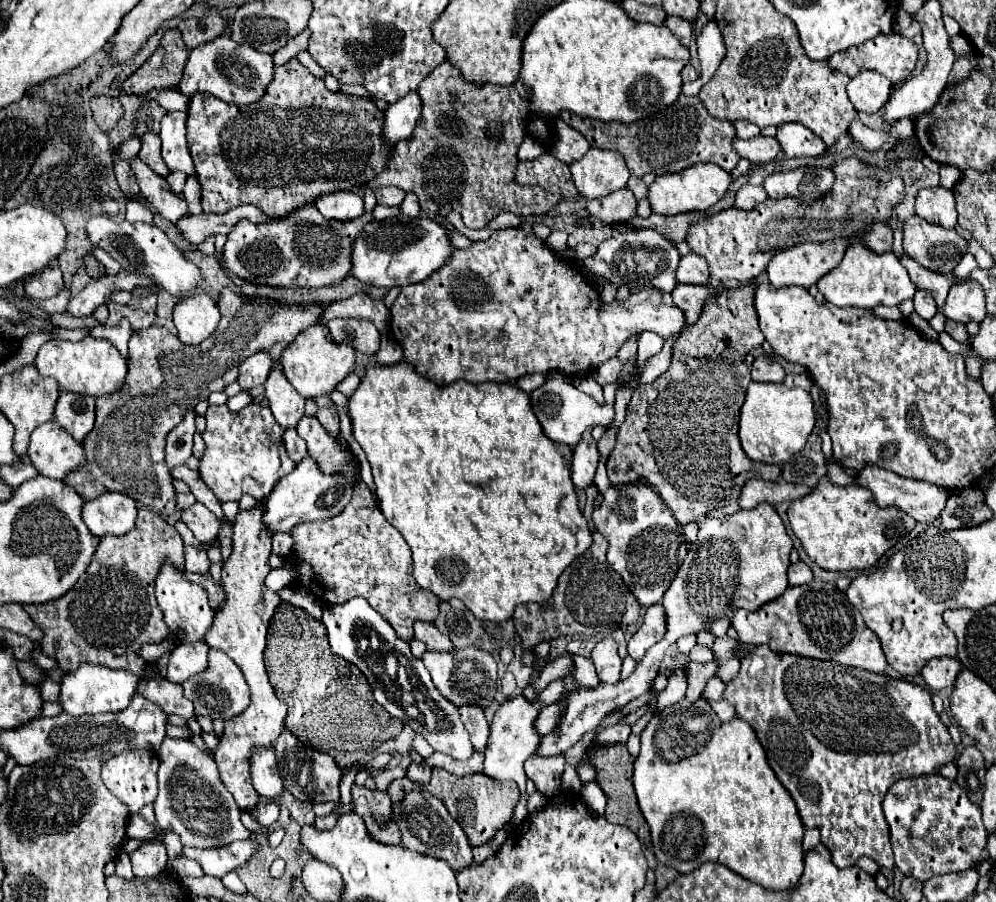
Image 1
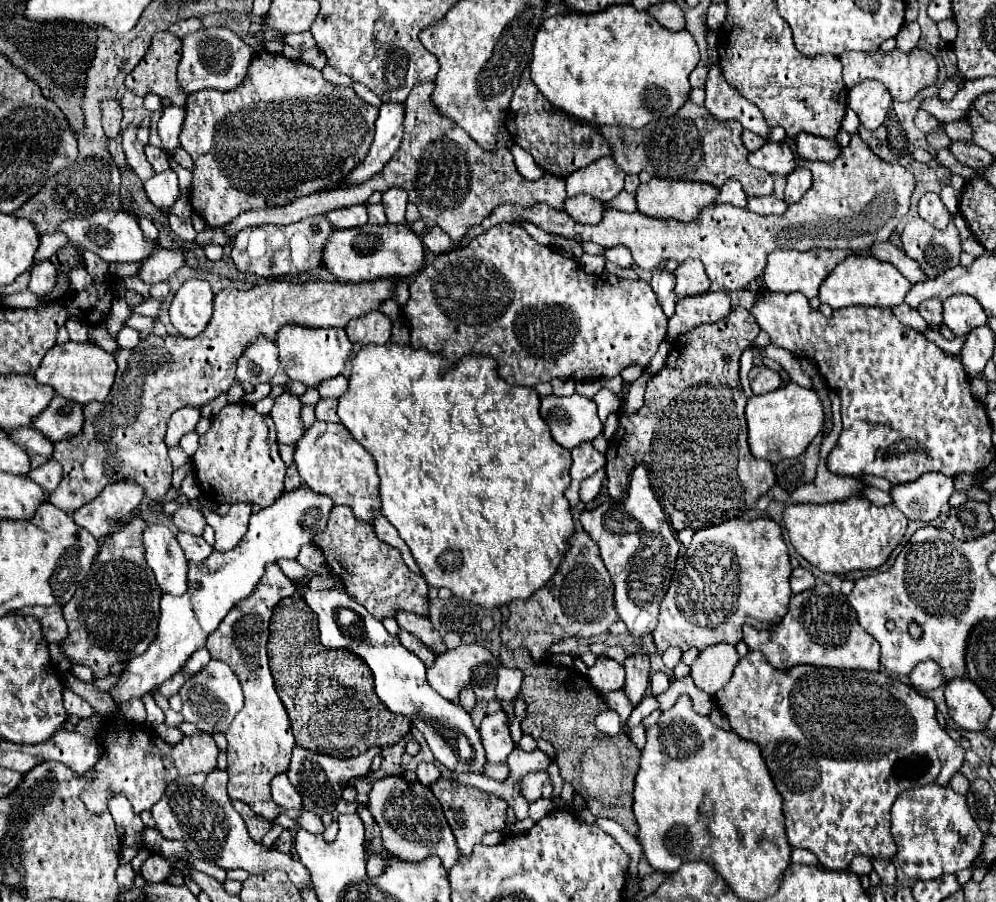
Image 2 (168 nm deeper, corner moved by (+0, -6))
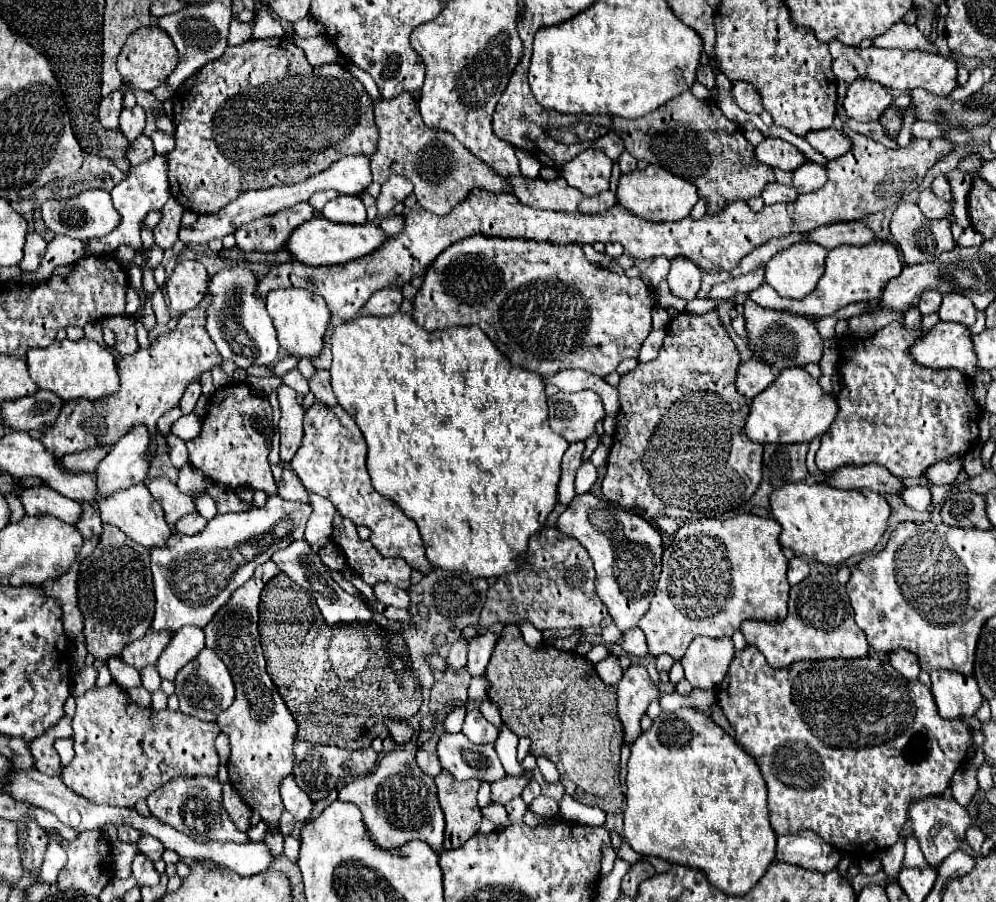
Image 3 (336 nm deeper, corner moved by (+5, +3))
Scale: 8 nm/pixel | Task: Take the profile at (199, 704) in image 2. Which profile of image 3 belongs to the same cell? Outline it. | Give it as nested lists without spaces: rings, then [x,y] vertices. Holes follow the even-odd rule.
[[[204,648],[190,664],[186,664],[176,674],[174,684],[176,684],[176,696],[180,700],[180,710],[188,716],[196,716],[196,718],[202,718],[206,722],[216,722],[218,714],[228,710],[228,706],[232,706],[234,696],[236,696],[234,682],[228,674],[228,668],[216,656],[216,652],[210,648]]]

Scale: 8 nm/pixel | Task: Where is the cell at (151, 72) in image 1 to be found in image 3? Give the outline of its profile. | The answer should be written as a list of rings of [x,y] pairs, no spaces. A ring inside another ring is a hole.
[[[154,24],[154,26],[138,28],[136,32],[132,32],[128,36],[128,40],[118,56],[118,72],[124,78],[124,82],[128,82],[132,88],[150,92],[168,78],[168,74],[174,70],[176,62],[178,62],[178,52],[176,52],[172,38],[164,30],[160,30],[160,26]]]

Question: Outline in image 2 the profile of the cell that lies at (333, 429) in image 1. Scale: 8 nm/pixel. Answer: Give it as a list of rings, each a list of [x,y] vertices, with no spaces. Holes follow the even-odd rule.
[[[329,397],[329,399],[319,399],[319,403],[315,405],[315,415],[319,421],[339,421],[337,417],[337,399]]]

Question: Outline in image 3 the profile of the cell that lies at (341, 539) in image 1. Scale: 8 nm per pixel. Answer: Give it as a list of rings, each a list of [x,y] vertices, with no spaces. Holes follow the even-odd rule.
[[[336,512],[334,516],[334,544],[344,552],[344,558],[348,560],[348,568],[352,572],[356,572],[368,586],[376,586],[376,582],[392,582],[394,586],[400,586],[402,590],[410,590],[410,578],[412,578],[412,568],[408,566],[408,562],[404,562],[404,558],[384,558],[370,540],[360,540],[358,538],[358,530],[354,522],[348,522],[348,518],[340,518],[340,514]]]

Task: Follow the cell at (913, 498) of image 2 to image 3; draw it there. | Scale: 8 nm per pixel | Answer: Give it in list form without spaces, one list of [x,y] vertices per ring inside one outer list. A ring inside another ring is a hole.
[[[952,456],[952,458],[946,458],[944,462],[936,462],[932,466],[928,466],[928,470],[924,470],[922,478],[932,486],[932,484],[938,484],[938,486],[946,486],[950,484],[958,472],[962,470],[962,456]]]

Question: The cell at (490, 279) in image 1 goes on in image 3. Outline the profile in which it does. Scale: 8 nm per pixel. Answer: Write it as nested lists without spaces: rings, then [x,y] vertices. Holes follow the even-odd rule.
[[[474,234],[474,236],[468,236],[468,238],[448,246],[448,250],[444,250],[440,256],[436,256],[436,262],[432,262],[432,266],[428,266],[422,288],[418,290],[418,294],[414,296],[412,302],[414,302],[412,318],[424,330],[434,332],[434,330],[444,330],[448,326],[474,326],[476,324],[478,328],[482,328],[486,332],[486,336],[490,336],[490,340],[498,346],[498,350],[502,354],[506,354],[506,358],[510,358],[512,366],[520,366],[520,368],[536,372],[536,374],[554,374],[554,372],[566,370],[566,368],[580,368],[580,370],[586,370],[586,372],[592,372],[592,374],[604,378],[606,374],[614,372],[618,362],[622,362],[624,358],[638,356],[636,352],[644,344],[646,336],[652,332],[652,310],[656,306],[656,292],[654,292],[654,288],[646,286],[642,282],[642,278],[628,278],[624,274],[610,272],[608,268],[590,264],[578,244],[560,246],[560,244],[536,242],[536,240],[528,240],[528,238],[484,238],[484,234]]]

